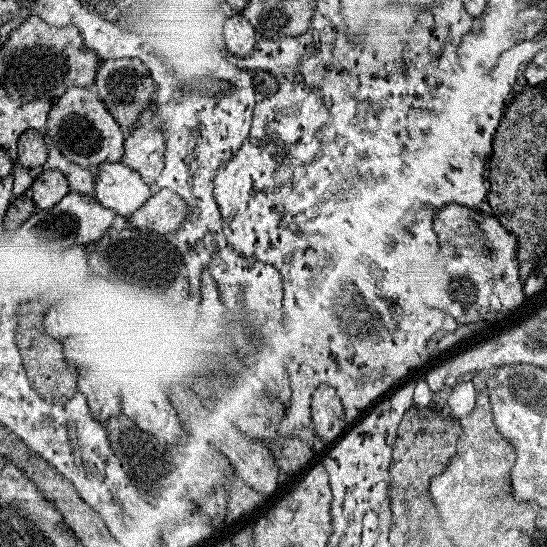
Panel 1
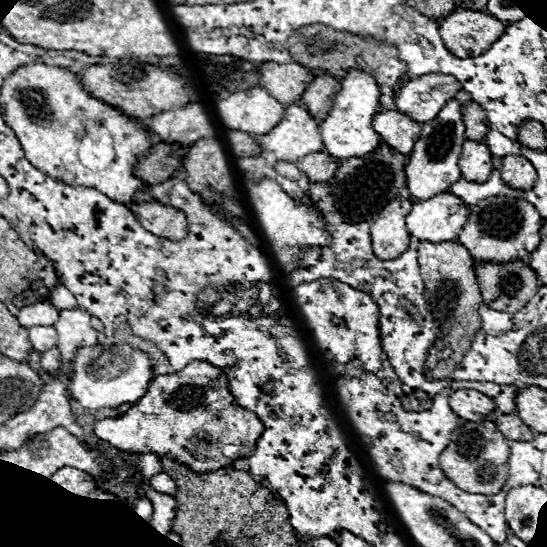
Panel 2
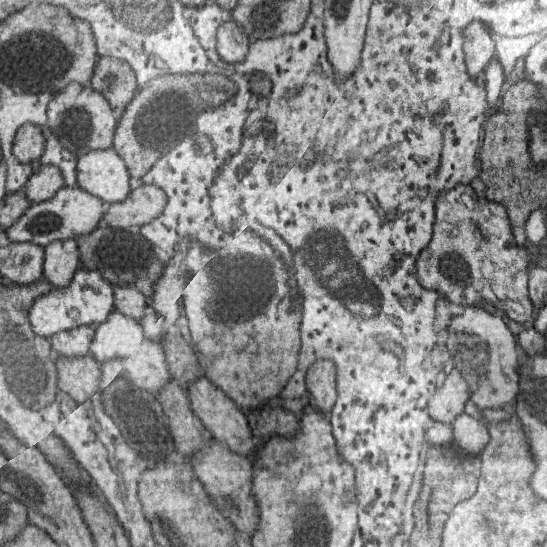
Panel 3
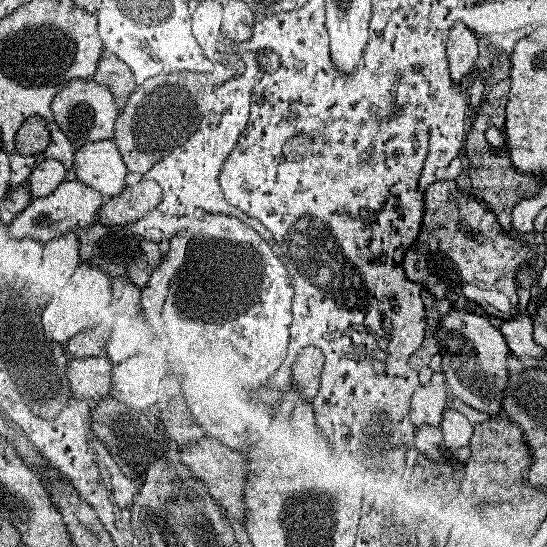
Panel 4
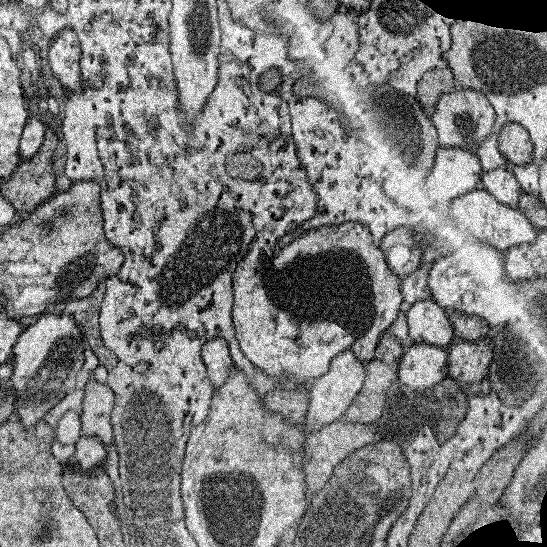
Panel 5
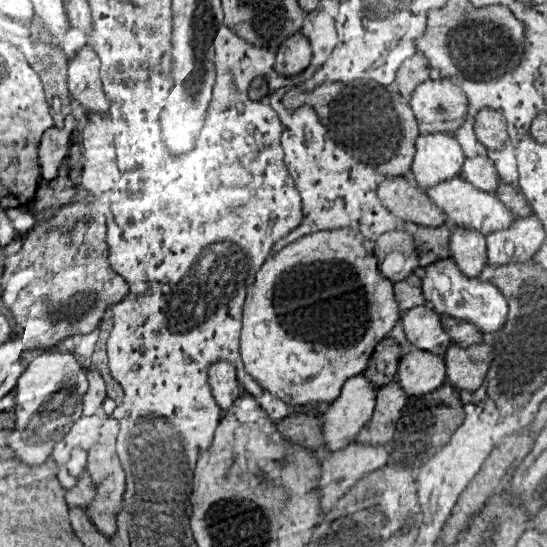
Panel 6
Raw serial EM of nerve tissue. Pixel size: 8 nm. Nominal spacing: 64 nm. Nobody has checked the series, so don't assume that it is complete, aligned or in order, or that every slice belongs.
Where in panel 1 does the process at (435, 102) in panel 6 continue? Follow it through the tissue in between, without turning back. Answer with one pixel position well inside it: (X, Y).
(88, 136)

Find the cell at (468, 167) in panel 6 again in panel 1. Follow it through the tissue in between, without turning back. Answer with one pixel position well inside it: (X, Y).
(47, 191)

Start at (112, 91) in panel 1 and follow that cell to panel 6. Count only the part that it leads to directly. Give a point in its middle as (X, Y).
(413, 71)

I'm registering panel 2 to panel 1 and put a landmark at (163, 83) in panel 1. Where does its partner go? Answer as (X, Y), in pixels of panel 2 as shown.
(482, 319)

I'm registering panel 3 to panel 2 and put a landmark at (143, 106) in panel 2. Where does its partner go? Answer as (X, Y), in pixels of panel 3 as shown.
(248, 479)

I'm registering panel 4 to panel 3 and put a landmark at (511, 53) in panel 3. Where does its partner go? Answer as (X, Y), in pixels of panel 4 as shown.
(495, 47)

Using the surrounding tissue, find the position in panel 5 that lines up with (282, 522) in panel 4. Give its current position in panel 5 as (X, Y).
(259, 510)

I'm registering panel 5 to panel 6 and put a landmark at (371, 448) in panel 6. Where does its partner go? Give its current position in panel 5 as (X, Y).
(363, 418)

